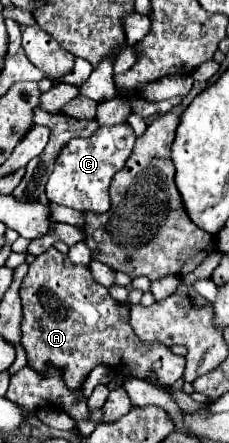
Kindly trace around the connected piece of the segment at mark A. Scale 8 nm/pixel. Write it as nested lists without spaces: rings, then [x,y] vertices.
[[[53,247],[29,265],[29,273],[21,285],[21,303],[21,345],[27,351],[29,365],[43,371],[45,363],[51,361],[63,369],[69,389],[77,389],[99,363],[109,367],[127,363],[133,369],[133,377],[139,379],[145,379],[149,371],[153,371],[163,385],[173,385],[183,377],[185,357],[171,353],[171,349],[161,343],[139,341],[131,325],[115,311],[115,299],[109,291],[93,281],[89,267],[71,263],[67,255],[61,255]]]

